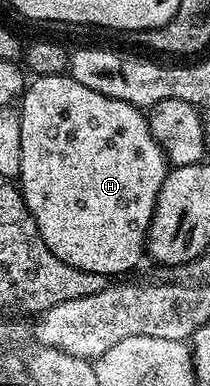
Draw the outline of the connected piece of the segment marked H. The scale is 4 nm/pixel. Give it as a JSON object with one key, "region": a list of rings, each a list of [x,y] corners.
{"region":[[[67,73],[33,77],[19,103],[22,120],[22,168],[18,189],[34,216],[46,248],[70,268],[111,276],[124,276],[140,262],[156,197],[170,163],[148,127],[145,111],[122,100],[102,96]]]}

